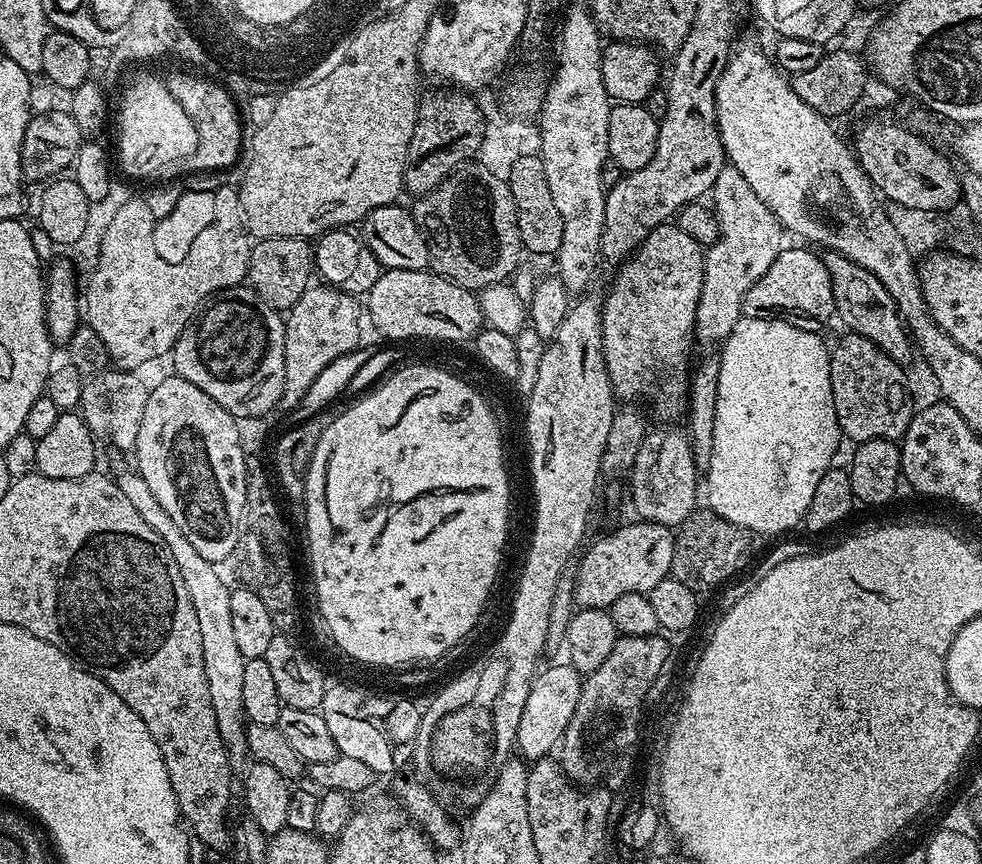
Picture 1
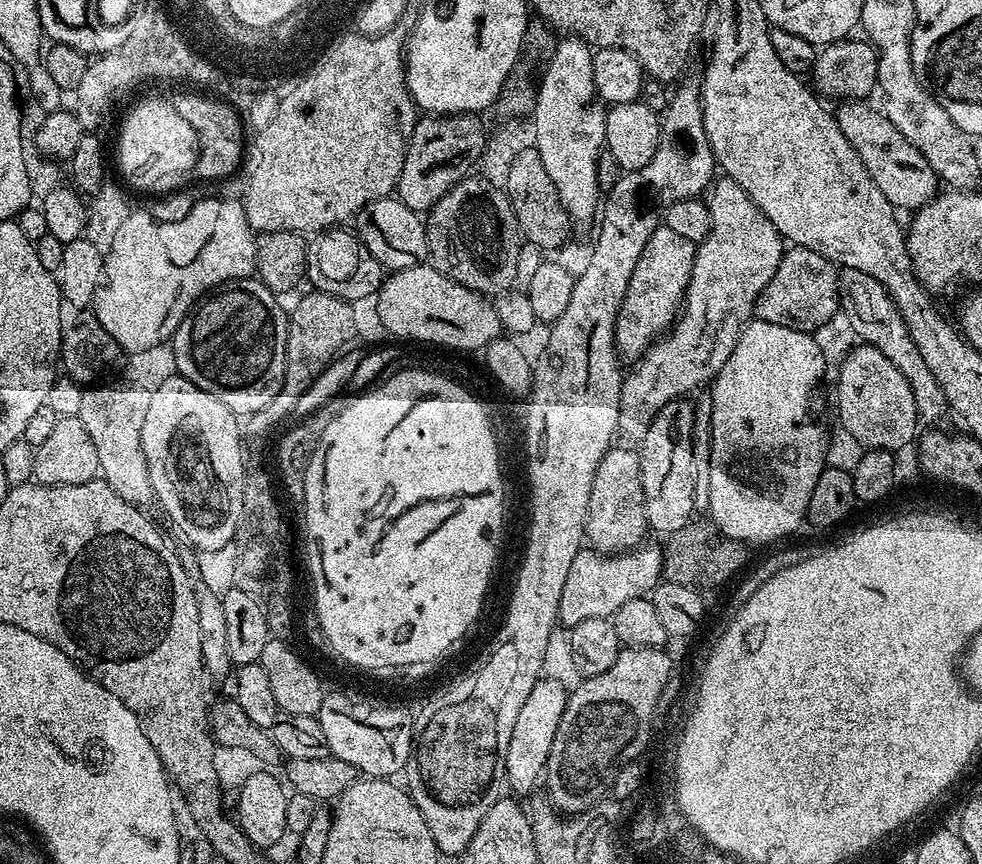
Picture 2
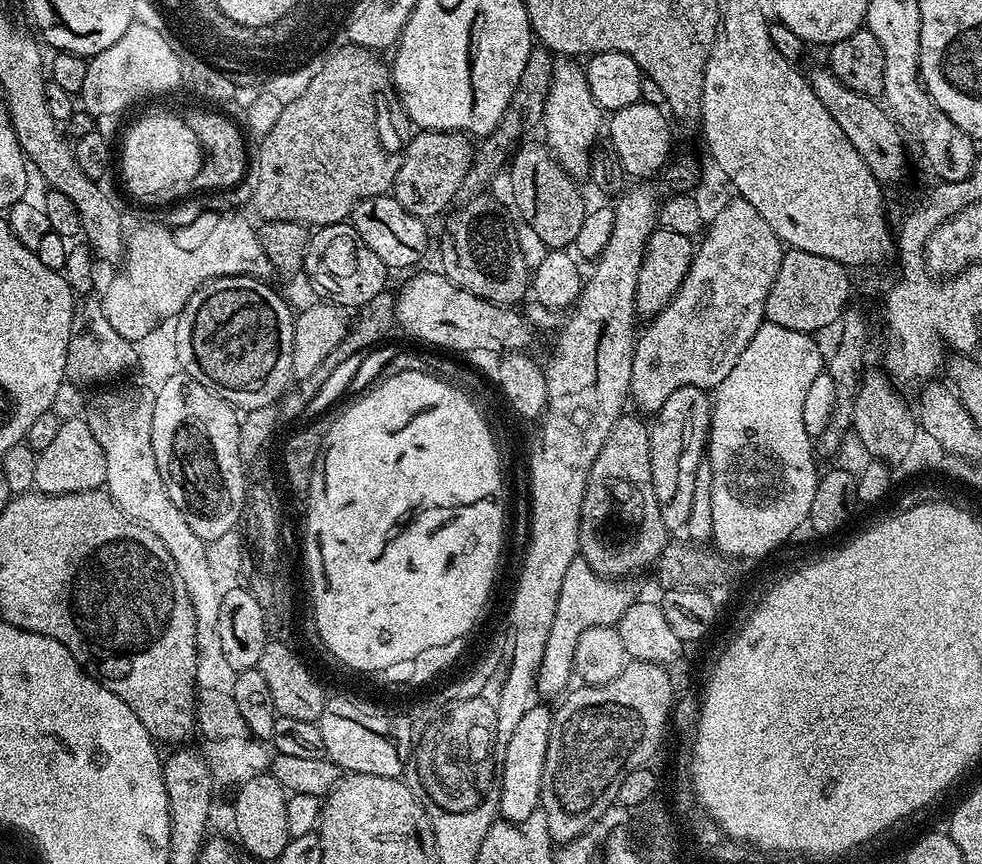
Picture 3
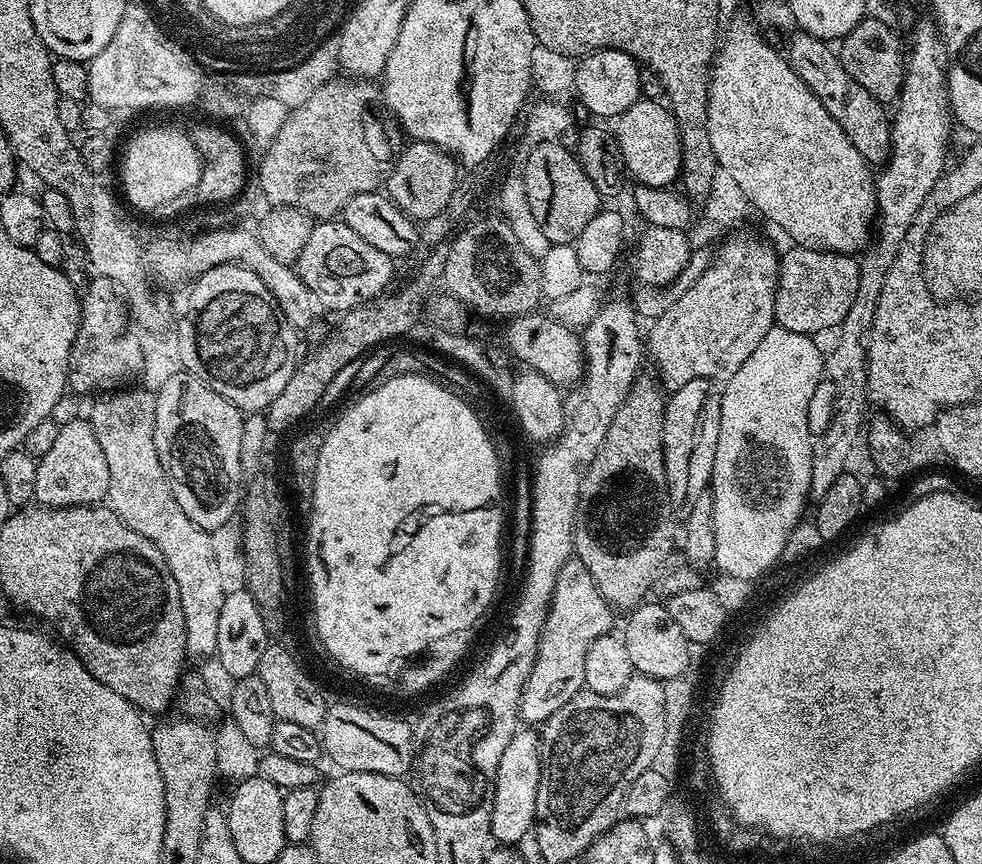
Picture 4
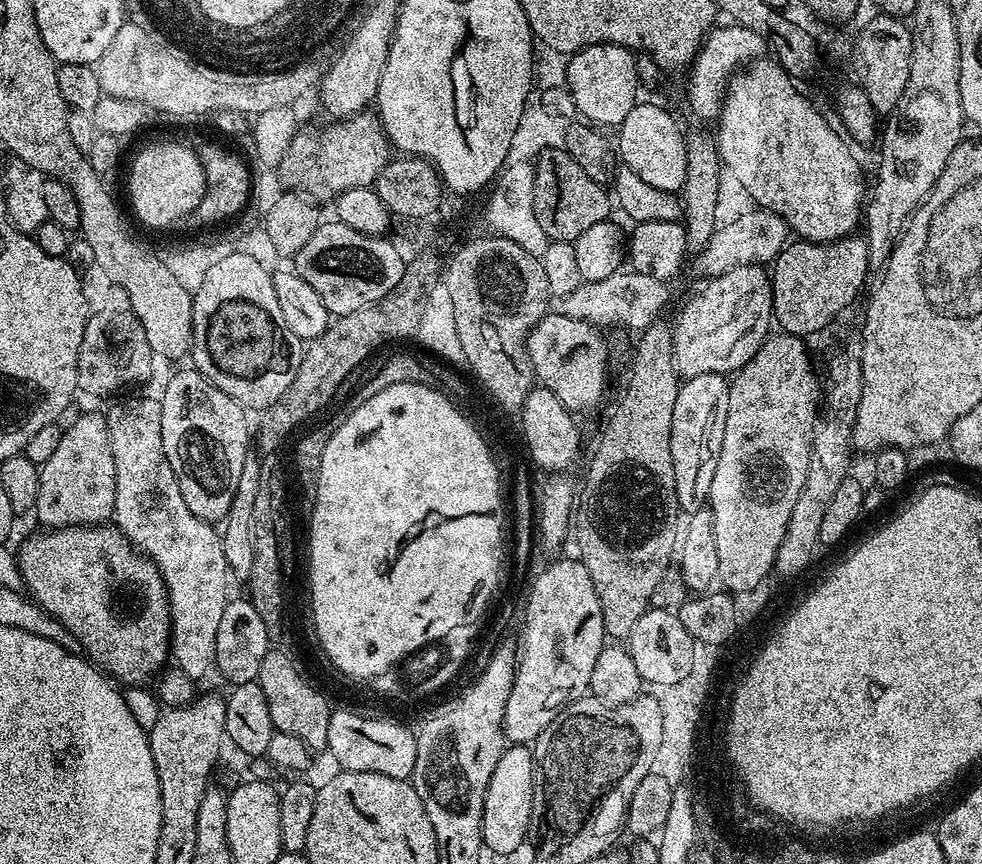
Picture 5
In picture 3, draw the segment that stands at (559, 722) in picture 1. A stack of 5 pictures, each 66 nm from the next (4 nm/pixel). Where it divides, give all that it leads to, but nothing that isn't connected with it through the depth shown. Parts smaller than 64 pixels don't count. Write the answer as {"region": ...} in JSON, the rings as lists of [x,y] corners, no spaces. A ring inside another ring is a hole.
{"region":[[[539,702],[533,703],[522,714],[510,742],[506,742],[506,756],[500,783],[500,811],[503,819],[517,825],[523,825],[540,808],[542,790],[542,766],[546,766],[546,746],[550,746],[550,726],[553,709],[543,708]]]}

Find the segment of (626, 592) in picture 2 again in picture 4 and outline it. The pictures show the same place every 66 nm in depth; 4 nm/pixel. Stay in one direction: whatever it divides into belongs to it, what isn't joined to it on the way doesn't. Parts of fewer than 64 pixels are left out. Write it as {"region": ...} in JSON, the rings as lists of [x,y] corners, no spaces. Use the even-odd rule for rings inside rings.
{"region":[[[578,559],[568,560],[558,574],[552,606],[548,609],[538,642],[536,661],[522,690],[520,720],[525,725],[543,725],[555,712],[562,710],[570,698],[582,691],[586,674],[586,650],[590,650],[598,638],[613,631],[612,615],[614,609],[606,602],[606,598],[602,598],[594,578],[590,578],[590,570],[586,570],[586,566],[582,566]]]}

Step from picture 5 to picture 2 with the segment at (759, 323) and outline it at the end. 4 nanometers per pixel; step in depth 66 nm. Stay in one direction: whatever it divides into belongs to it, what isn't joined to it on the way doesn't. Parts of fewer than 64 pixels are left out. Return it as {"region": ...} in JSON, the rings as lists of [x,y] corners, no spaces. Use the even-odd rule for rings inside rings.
{"region":[[[727,178],[717,179],[707,193],[706,203],[708,233],[704,241],[696,245],[694,270],[684,295],[682,311],[667,333],[635,361],[636,373],[633,376],[625,375],[620,386],[620,409],[616,430],[619,439],[628,446],[639,445],[640,441],[646,438],[646,430],[650,430],[662,406],[666,406],[671,400],[687,397],[692,394],[688,392],[702,387],[703,384],[704,387],[711,385],[722,366],[726,366],[726,358],[734,354],[734,346],[738,346],[742,330],[748,325],[749,320],[753,319],[758,294],[762,294],[766,282],[774,278],[774,270],[778,270],[778,262],[782,262],[786,251],[780,231],[773,226],[770,218],[766,218],[766,214],[762,214],[762,210],[758,210],[758,206],[752,204],[746,190],[742,190],[738,182]]]}

